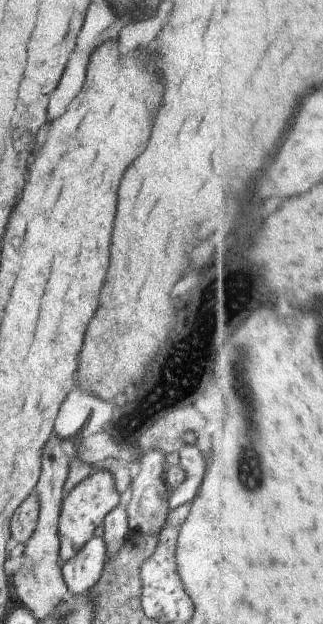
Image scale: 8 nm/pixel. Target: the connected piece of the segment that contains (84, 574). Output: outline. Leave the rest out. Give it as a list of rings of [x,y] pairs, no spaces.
[[[90,537],[70,560],[60,565],[68,594],[90,589],[99,579],[105,560],[103,540],[100,537]]]

